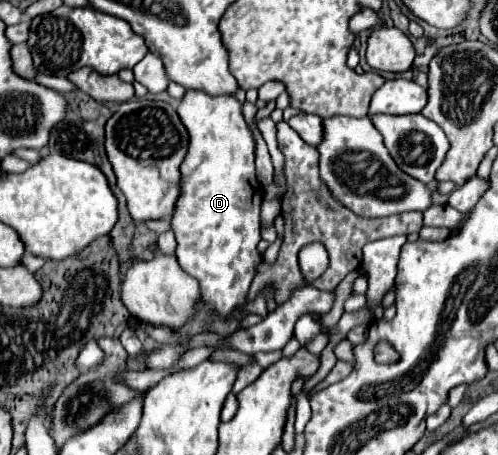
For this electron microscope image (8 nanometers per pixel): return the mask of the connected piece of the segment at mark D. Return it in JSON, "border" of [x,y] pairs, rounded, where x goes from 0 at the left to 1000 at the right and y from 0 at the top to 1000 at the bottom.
{"border":[[[380,198],[363,215],[355,246],[367,273],[380,281],[380,334],[363,360],[367,382],[367,422],[363,440],[355,444],[355,466],[343,479],[347,510],[355,523],[355,571],[359,585],[392,607],[404,624],[408,668],[392,690],[392,703],[359,721],[355,734],[388,738],[400,730],[436,730],[460,738],[476,725],[476,703],[444,703],[456,699],[472,673],[492,668],[504,615],[524,580],[524,558],[516,554],[516,536],[524,527],[520,501],[520,462],[528,440],[528,413],[520,422],[520,396],[512,387],[512,308],[500,273],[488,255],[488,224],[480,224],[468,207],[452,211],[424,211],[408,198]]]}

